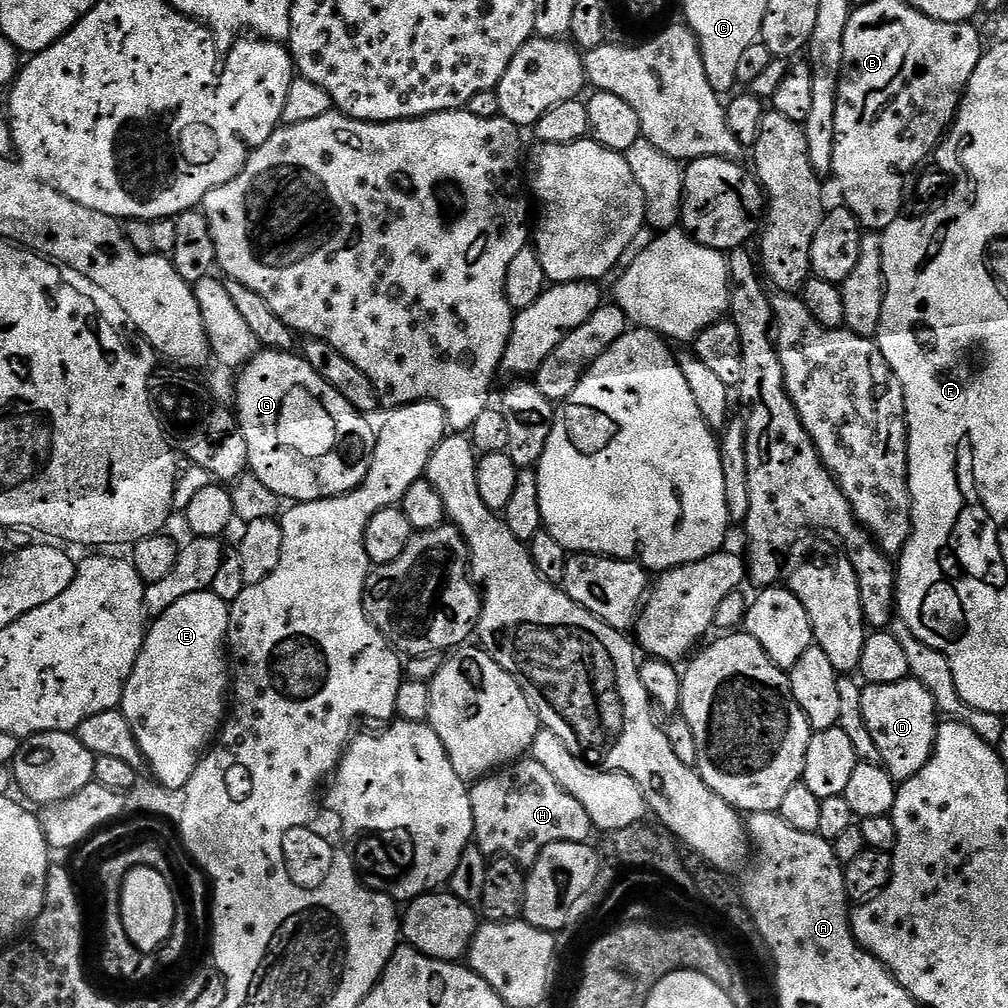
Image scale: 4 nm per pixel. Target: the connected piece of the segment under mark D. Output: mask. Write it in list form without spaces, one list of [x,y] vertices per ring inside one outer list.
[[[909,678],[893,684],[867,685],[862,694],[862,718],[866,718],[866,730],[874,737],[874,746],[878,746],[880,763],[893,780],[914,778],[926,766],[936,741],[938,711],[930,690],[922,682]]]

